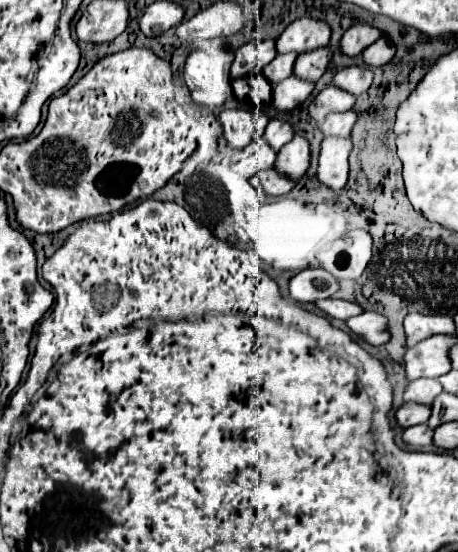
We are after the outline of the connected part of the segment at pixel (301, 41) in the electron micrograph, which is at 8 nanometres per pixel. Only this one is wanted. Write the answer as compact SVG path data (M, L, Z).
M295 19L277 39L277 53L307 53L329 45L329 25L315 19Z

